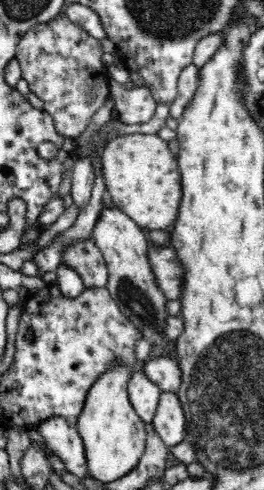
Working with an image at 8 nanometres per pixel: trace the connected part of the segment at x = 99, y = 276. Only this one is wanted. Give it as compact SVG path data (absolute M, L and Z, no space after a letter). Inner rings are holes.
M91 237L73 243L65 252L64 262L80 274L87 288L103 288L109 280L105 260Z

